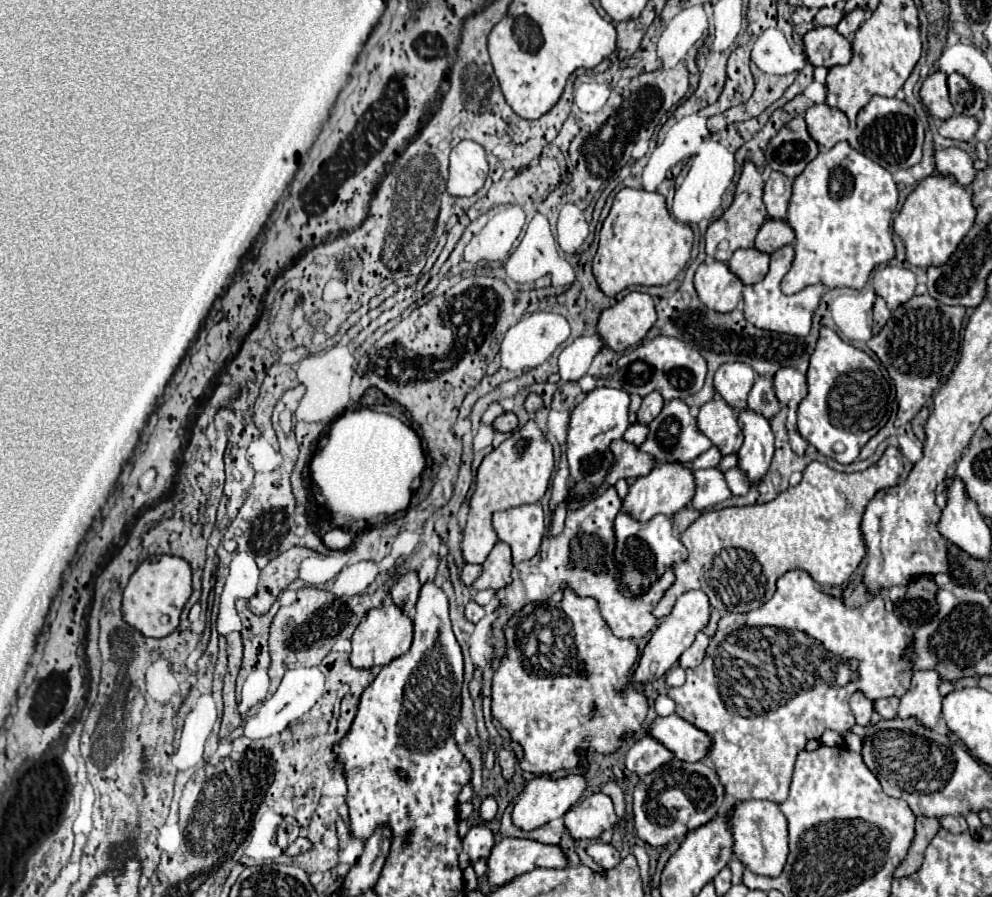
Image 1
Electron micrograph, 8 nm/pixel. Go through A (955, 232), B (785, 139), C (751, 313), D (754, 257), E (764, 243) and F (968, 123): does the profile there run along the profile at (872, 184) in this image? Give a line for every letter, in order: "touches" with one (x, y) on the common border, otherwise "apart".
A: touches (892, 225)
B: touches (806, 165)
C: touches (800, 289)
D: apart
E: touches (791, 229)
F: apart

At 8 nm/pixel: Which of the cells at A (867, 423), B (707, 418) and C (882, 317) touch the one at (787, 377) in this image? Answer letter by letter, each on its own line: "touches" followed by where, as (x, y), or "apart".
A: touches (806, 391)
B: apart
C: apart

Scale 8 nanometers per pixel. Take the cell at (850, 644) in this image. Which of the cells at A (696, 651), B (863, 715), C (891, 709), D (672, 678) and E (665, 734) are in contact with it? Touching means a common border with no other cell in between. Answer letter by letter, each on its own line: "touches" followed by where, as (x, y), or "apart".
A: touches (703, 658)
B: touches (849, 700)
C: touches (886, 697)
D: touches (684, 681)
E: touches (699, 729)

